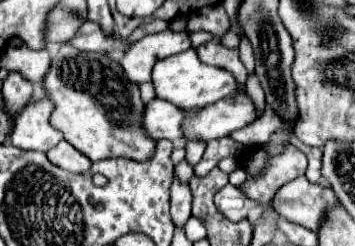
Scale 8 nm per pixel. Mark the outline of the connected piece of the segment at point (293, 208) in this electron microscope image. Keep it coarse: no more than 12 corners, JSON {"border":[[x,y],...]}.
{"border":[[304,176],[280,186],[272,198],[278,216],[318,230],[332,188]]}

